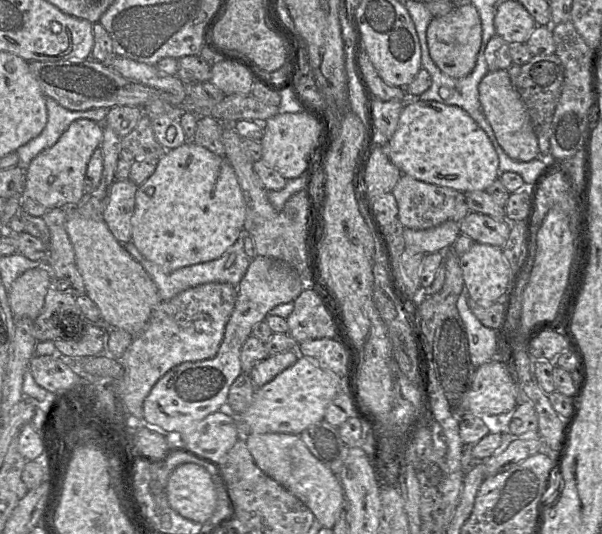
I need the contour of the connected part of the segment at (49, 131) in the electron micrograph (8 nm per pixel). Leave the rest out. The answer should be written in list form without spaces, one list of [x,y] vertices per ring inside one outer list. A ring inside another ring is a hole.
[[[46,97],[46,108],[47,123],[42,132],[16,151],[19,157],[19,165],[17,167],[23,170],[28,167],[38,154],[52,147],[73,121],[89,119],[101,124],[104,122],[108,110],[95,108],[86,111],[71,111],[48,97]]]

